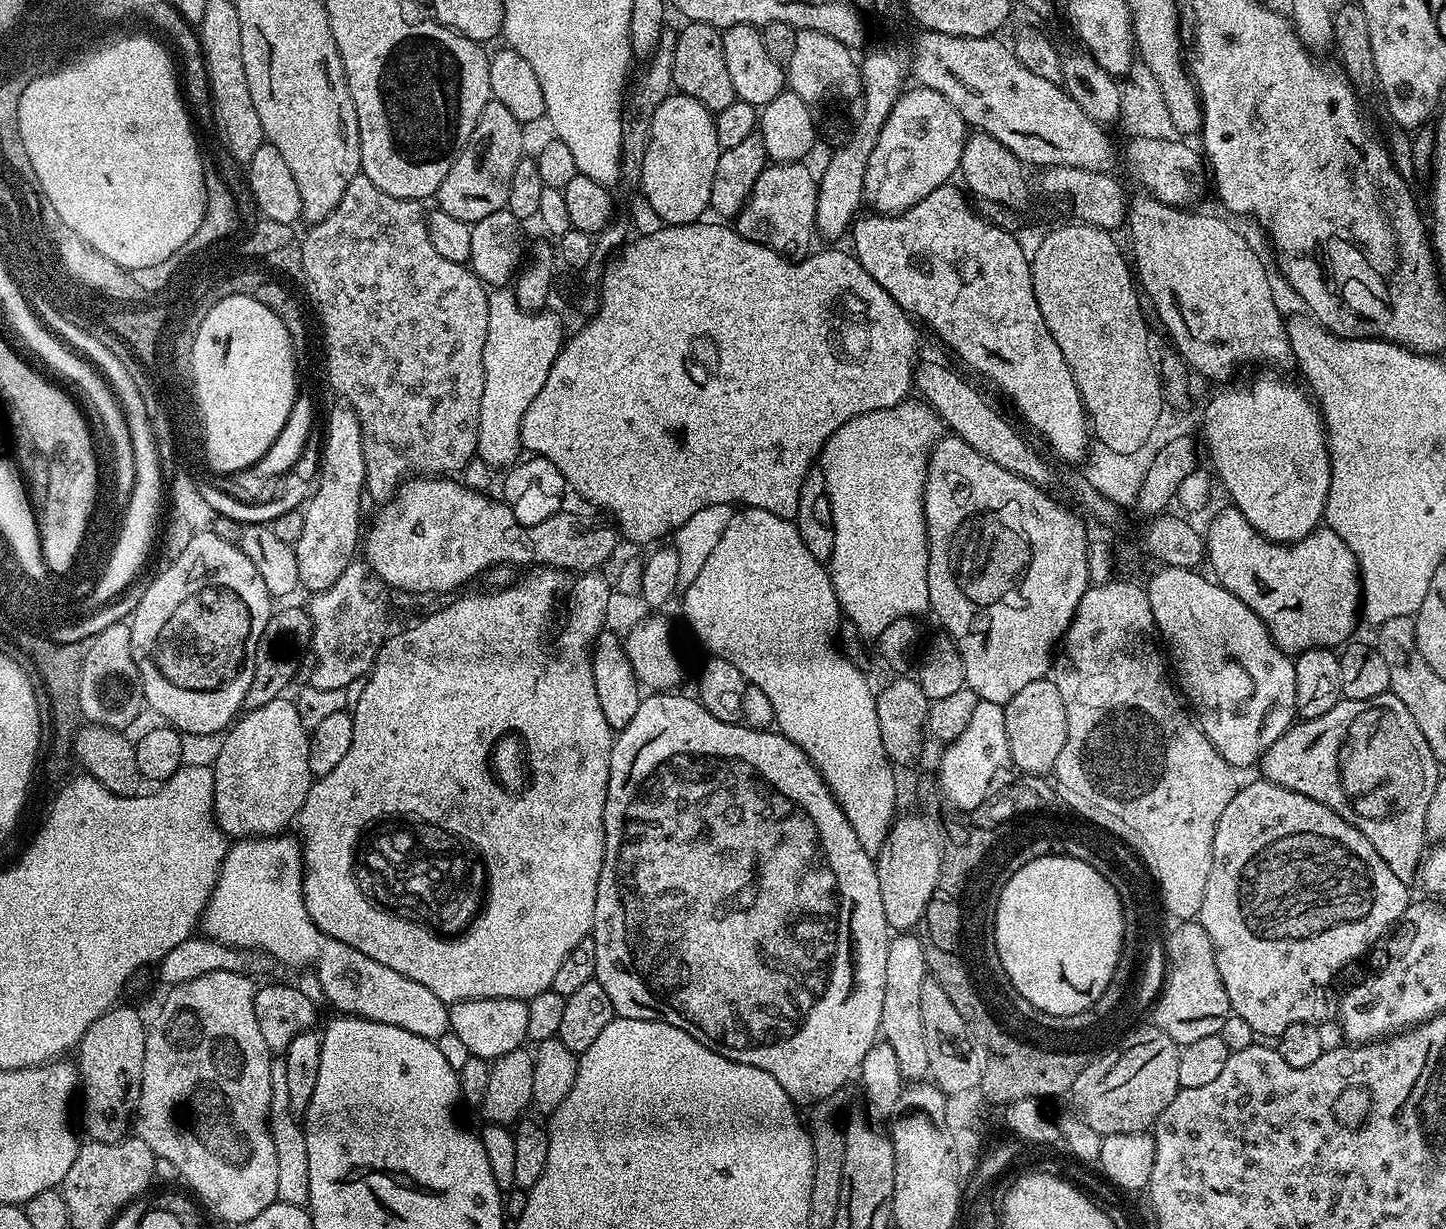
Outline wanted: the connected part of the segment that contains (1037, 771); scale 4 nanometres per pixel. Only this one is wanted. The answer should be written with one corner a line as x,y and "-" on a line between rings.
1050,678
1030,682
1030,686
1018,690
1003,709
1006,738
1010,738
1010,754
1015,767
1029,776
1047,777
1047,772
1049,775
1055,769
1062,746
1066,746
1066,706
1062,706
1058,686

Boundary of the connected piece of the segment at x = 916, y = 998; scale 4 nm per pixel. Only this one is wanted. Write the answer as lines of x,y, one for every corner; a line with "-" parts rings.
896,934
888,941
886,950
886,991
882,994
882,1022
880,1023
880,1036
883,1043
894,1049
898,1058
898,1070
902,1070
905,1081
920,1082
928,1076
928,1063
930,1058
926,1054
926,1038
922,1031
921,995
922,982
929,975
926,944
923,944
916,934

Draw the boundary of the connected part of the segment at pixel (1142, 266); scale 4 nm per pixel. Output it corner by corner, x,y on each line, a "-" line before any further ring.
1140,190
1137,193
1129,199
1126,221
1126,229
1132,235
1134,276
1146,300
1148,295
1157,318
1172,335
1175,351
1184,357
1189,369
1220,380
1239,364
1280,364
1289,359
1292,347
1288,341
1288,325
1276,309
1276,296
1272,293
1268,272
1259,254
1248,245
1247,238
1231,224
1233,221
1223,215
1207,216
1204,212
1196,212
1200,210
1171,208
1155,200
1149,192

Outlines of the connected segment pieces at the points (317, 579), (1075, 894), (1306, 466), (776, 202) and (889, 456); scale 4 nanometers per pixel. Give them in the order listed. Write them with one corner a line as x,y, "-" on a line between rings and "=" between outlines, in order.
339,406
328,416
328,437
322,441
322,463
324,469
320,472
319,482
315,485
310,499
303,505
304,521
302,522
302,538
294,546
298,558
298,578
300,588
308,591
308,594
315,594
334,586
338,578
353,563
355,554
358,552
358,545
362,540
362,524
360,521
360,499
366,493
364,479
366,478
366,462
364,461
364,447
362,446
362,430
356,417
356,411
347,406
=
1044,856
1022,866
1001,892
996,912
998,958
1022,998
1055,1016
1087,1012
1107,990
1123,946
1124,914
1114,886
1093,866
1078,858
=
1264,376
1249,388
1228,388
1218,393
1204,408
1204,444
1212,459
1211,471
1218,480
1220,475
1232,499
1229,501
1244,515
1246,522
1275,544
1293,544
1321,527
1326,498
1330,494
1329,439
1324,431
1324,418
1320,405
1297,384
1276,376
=
803,162
799,164
769,163
768,167
758,174
758,182
754,182
754,190
745,202
740,215
735,217
734,227
742,234
742,238
750,238
750,242
758,242
780,256
803,258
813,251
812,236
816,231
816,186
817,180
810,178
810,173
=
909,398
900,404
895,404
882,410
867,412
861,416
850,418
842,427
834,432
832,437
824,444
822,453
822,471
826,482
826,494
830,498
830,510
834,522
834,546
832,547
832,559
827,561
826,567
832,578
834,594
840,603
840,611
845,621
849,620
864,636
877,638
890,626
892,622
908,617
919,617
919,612
929,611
928,599
928,527
924,521
924,487
926,486
926,474
928,473
928,456
936,441
941,439
942,425
936,411
919,399

